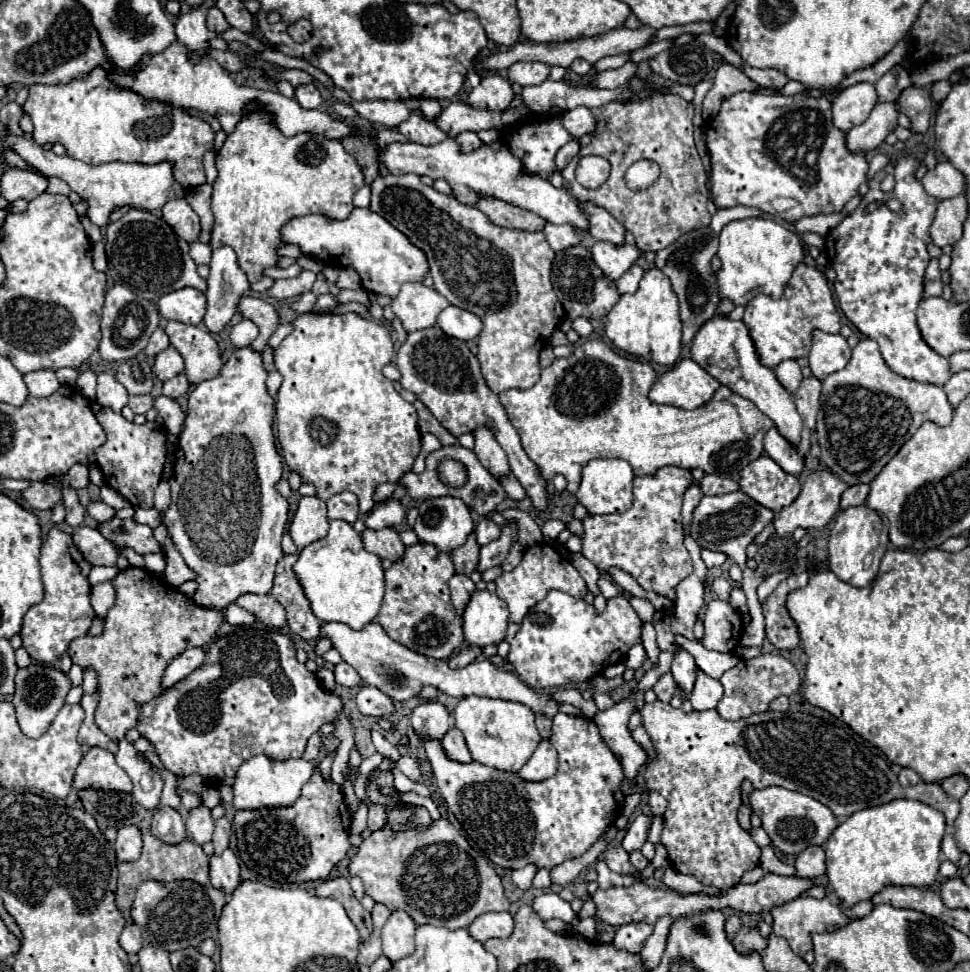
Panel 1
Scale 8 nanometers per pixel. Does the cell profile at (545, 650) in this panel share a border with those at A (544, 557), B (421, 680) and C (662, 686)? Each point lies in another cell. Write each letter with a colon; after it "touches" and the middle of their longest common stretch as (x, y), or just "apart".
A: touches (545, 597)
B: touches (529, 685)
C: apart

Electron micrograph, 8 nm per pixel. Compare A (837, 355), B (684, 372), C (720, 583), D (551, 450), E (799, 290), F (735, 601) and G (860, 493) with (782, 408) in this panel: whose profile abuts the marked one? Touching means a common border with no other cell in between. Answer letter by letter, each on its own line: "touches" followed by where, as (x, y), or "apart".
A: apart
B: touches (706, 371)
C: apart
D: touches (751, 401)
E: touches (755, 346)
F: apart
G: apart

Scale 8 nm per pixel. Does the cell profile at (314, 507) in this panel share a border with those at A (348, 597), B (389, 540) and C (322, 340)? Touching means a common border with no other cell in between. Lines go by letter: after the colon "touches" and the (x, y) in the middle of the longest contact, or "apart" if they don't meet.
A: touches (317, 539)
B: apart
C: touches (320, 497)

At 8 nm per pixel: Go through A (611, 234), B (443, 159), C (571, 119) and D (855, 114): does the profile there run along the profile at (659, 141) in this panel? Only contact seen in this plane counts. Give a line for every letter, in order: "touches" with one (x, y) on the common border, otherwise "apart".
A: touches (607, 211)
B: touches (571, 194)
C: touches (596, 122)
D: apart

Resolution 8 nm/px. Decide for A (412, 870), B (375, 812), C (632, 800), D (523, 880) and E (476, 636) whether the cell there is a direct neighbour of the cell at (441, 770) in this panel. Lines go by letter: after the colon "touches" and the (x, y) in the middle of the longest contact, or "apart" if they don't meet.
A: touches (487, 858)
B: apart
C: touches (622, 805)
D: touches (525, 866)
E: apart

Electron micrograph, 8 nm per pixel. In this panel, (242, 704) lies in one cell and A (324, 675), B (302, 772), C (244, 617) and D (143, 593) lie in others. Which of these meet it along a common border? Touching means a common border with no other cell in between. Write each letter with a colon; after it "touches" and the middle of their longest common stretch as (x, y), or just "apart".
A: touches (322, 685)
B: touches (267, 757)
C: touches (245, 626)
D: touches (145, 702)

